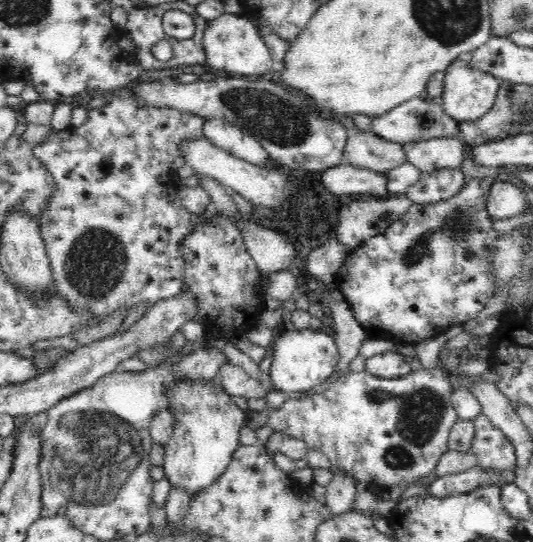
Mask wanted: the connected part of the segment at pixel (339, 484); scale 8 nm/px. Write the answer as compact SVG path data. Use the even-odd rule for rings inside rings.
M334 471L334 477L328 484L326 501L323 503L334 515L341 514L353 510L355 494L357 494L355 479L341 471Z

